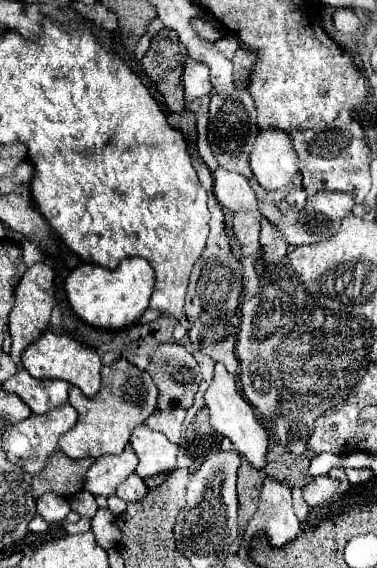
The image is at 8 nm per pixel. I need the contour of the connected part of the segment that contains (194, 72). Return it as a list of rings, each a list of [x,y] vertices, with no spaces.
[[[187,59],[185,71],[183,71],[183,89],[185,89],[187,105],[199,97],[207,97],[213,89],[209,81],[209,67]]]

